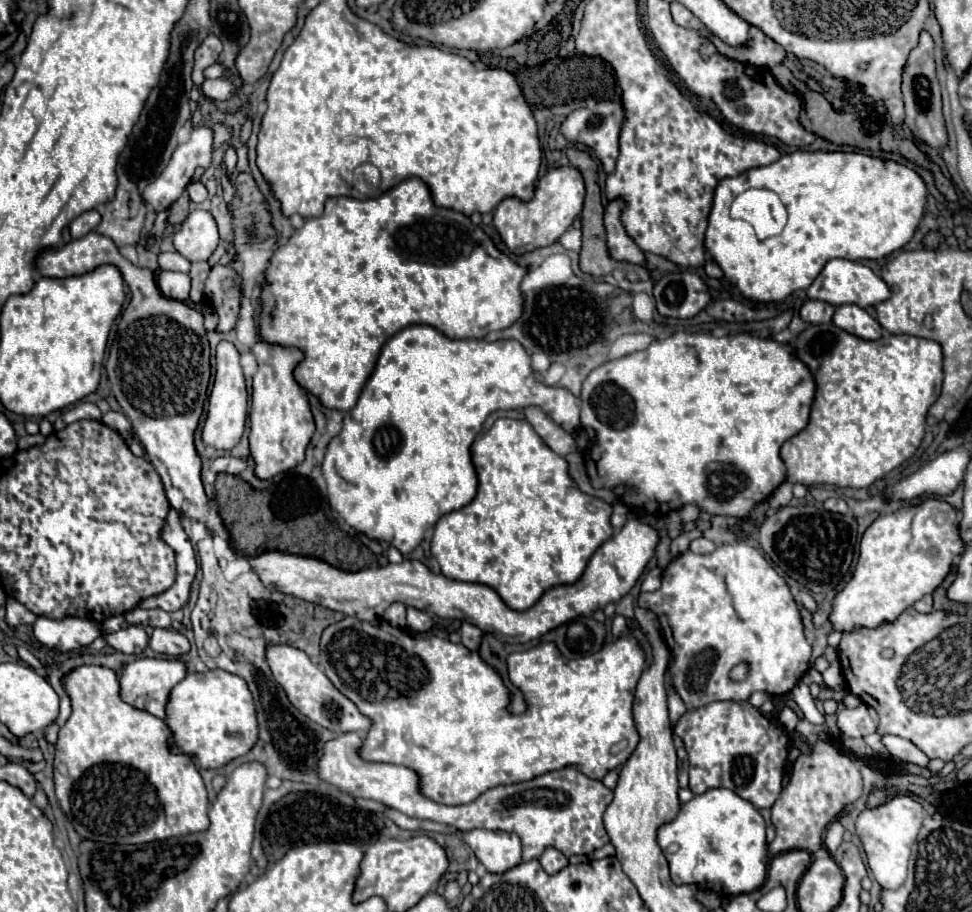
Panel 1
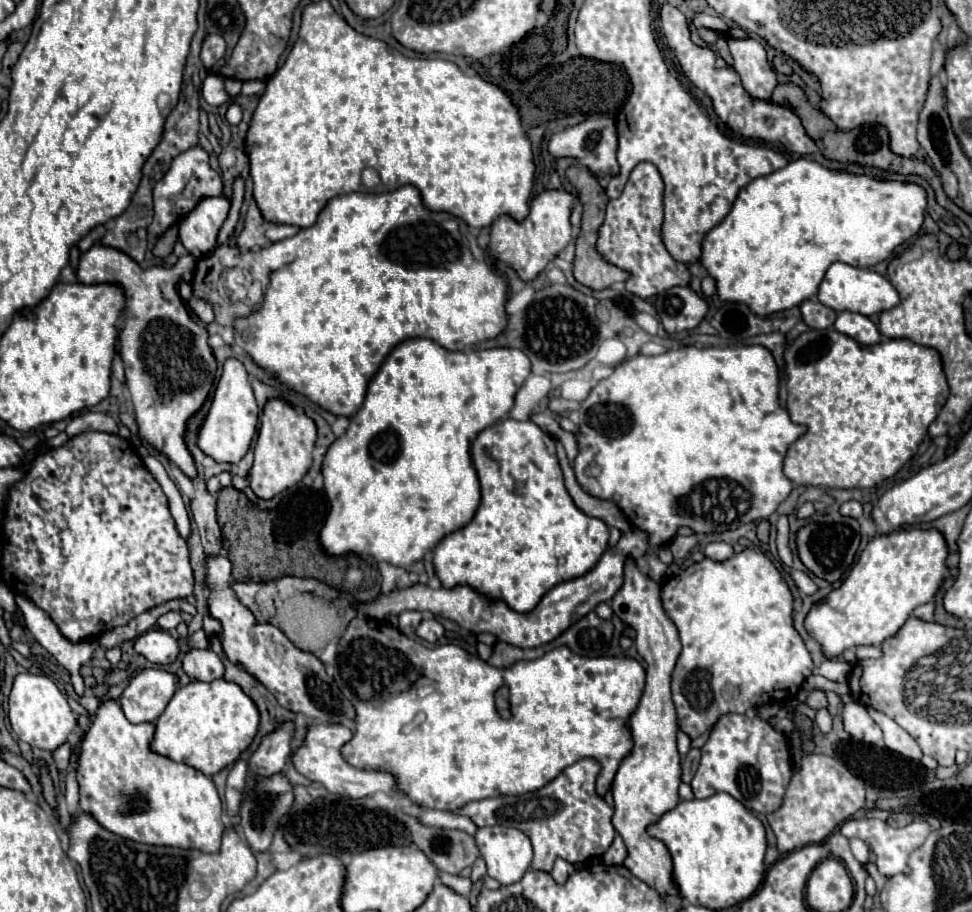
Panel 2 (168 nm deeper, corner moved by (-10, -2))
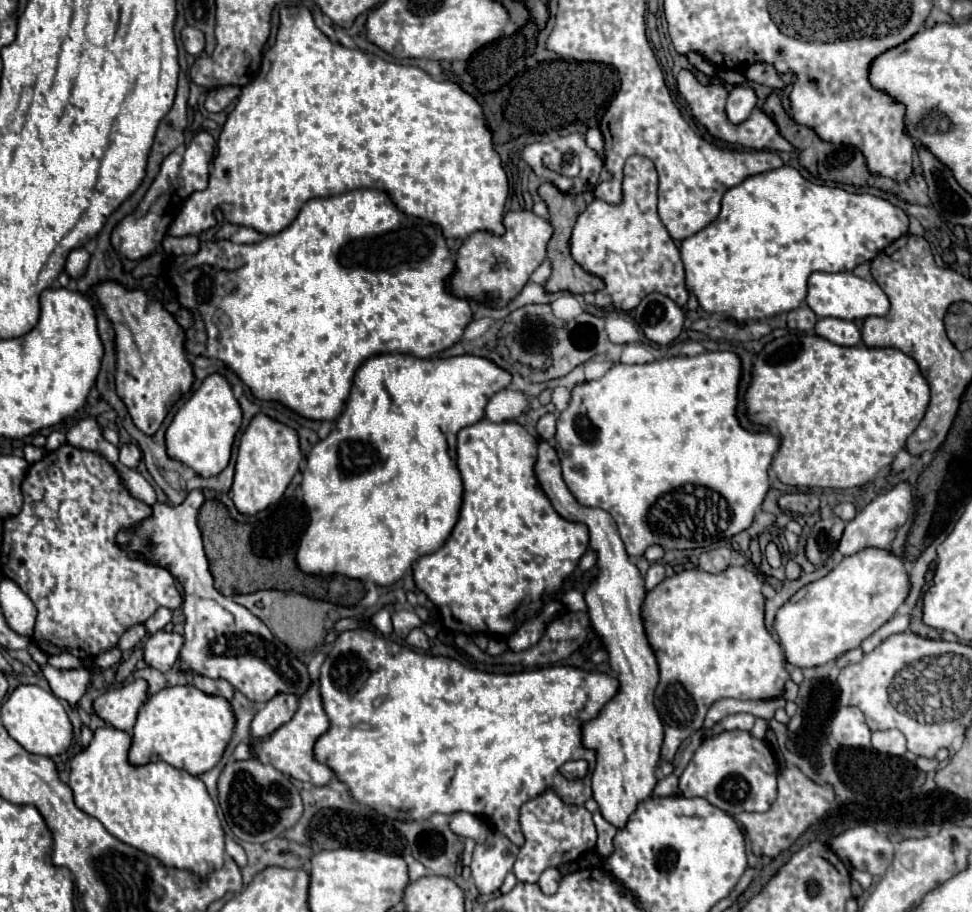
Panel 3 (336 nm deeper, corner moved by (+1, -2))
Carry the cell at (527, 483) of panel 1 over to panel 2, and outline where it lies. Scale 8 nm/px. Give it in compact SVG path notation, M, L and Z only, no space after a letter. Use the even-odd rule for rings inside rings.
M504 419L484 429L472 445L472 459L482 485L482 501L468 525L448 533L436 545L436 575L444 587L470 585L488 597L506 601L508 607L518 613L532 611L550 587L586 575L586 571L598 563L608 549L610 527L606 527L602 519L590 519L590 515L582 515L582 511L574 507L574 501L566 495L566 485L562 483L562 467L558 467L554 439L532 421Z

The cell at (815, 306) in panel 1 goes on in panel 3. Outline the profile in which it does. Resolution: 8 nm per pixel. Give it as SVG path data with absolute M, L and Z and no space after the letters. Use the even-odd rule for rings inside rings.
M803 303L801 307L793 309L787 315L787 325L789 329L797 329L797 331L811 331L817 323L817 315Z

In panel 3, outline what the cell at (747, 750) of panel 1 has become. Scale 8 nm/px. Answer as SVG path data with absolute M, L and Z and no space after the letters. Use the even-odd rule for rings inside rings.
M729 731L719 737L709 737L695 751L687 769L679 777L679 793L683 797L703 797L711 805L729 815L743 811L767 811L777 795L777 765L759 739L753 739L747 731Z

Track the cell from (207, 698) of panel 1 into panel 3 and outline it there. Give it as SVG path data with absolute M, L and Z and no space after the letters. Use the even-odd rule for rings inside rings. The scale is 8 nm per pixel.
M193 685L163 689L151 695L137 713L129 747L129 763L139 767L153 761L165 761L197 777L219 763L231 739L233 727L235 715L227 699L205 695Z

